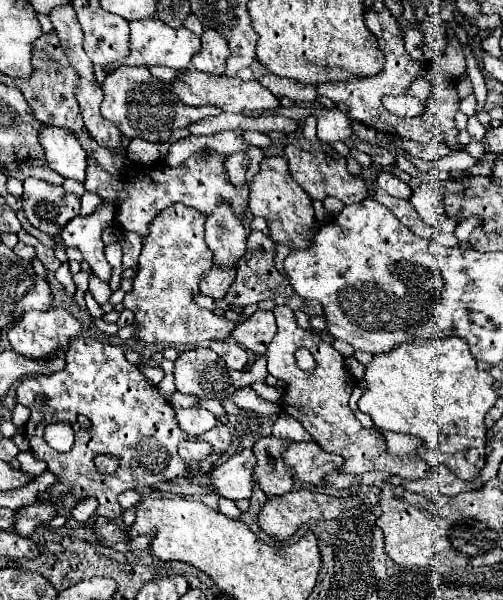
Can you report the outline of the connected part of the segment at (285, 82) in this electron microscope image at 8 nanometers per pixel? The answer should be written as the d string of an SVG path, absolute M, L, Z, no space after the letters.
M268 73L260 79L264 87L268 87L276 97L290 97L292 101L316 101L318 91L316 87L300 87L300 83L292 83L290 79L278 79L276 75Z

